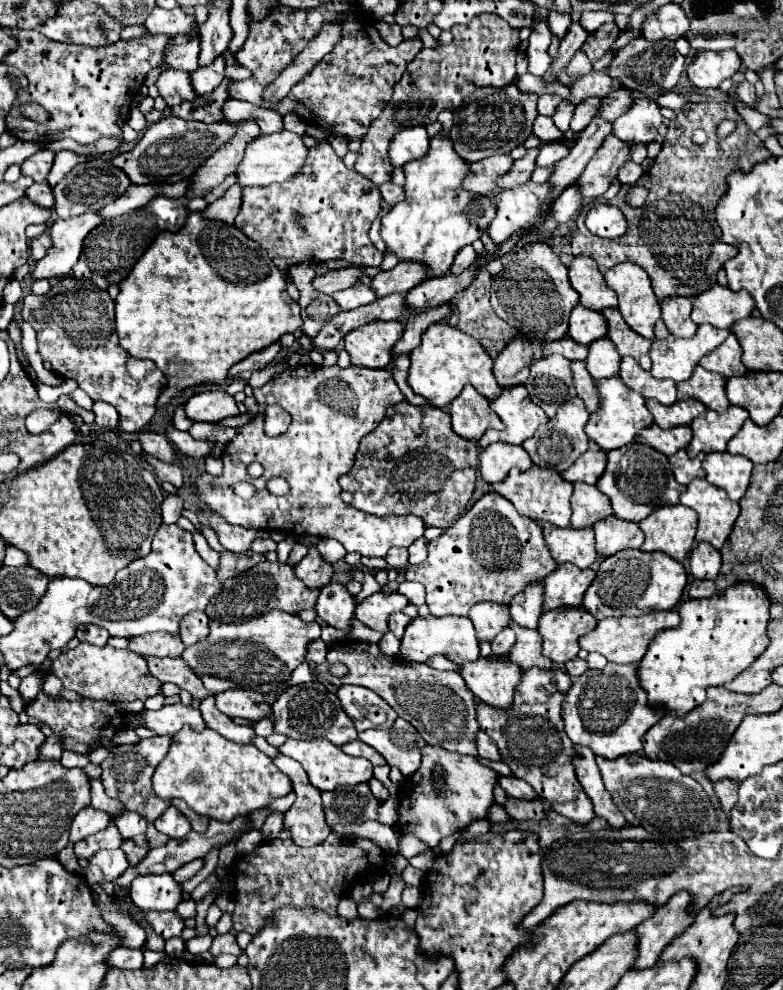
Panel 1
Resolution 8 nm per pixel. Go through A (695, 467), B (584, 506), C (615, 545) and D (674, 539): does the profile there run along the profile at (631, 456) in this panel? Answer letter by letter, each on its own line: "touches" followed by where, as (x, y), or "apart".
A: touches (673, 474)
B: touches (606, 496)
C: touches (624, 519)
D: touches (656, 509)

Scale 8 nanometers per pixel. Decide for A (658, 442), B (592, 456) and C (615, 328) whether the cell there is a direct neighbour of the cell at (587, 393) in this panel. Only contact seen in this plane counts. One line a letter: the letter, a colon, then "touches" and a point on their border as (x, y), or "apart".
A: apart
B: apart
C: apart

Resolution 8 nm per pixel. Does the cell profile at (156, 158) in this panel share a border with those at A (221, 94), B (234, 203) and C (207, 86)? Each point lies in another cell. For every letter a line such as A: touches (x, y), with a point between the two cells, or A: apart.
A: touches (197, 120)
B: apart
C: apart

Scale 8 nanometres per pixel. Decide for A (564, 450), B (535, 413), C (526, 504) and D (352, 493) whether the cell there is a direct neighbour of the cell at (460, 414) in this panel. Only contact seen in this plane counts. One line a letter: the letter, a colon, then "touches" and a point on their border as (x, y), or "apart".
A: apart
B: touches (492, 427)
C: apart
D: touches (454, 430)

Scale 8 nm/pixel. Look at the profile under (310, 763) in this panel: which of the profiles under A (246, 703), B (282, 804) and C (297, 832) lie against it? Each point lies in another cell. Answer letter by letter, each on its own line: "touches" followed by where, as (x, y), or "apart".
A: apart
B: apart
C: touches (304, 770)

